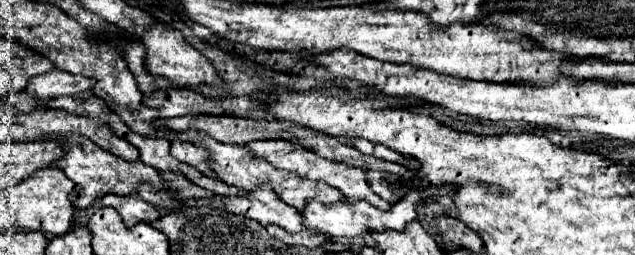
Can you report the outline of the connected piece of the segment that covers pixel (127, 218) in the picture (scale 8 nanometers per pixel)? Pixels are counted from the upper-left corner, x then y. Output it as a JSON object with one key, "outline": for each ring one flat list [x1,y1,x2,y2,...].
{"outline":[[107,194,103,196,103,206,111,206,119,212,127,228,133,228,137,222,153,222,159,218,159,212,155,210,153,204,141,200,137,194,131,196,115,196]]}

